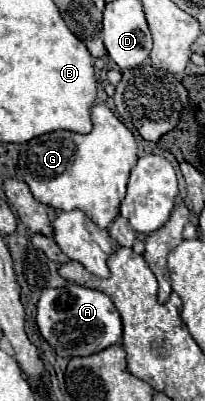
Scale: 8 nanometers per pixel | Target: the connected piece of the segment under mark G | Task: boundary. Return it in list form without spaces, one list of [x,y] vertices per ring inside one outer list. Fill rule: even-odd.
[[[95,105],[91,109],[91,121],[93,121],[93,131],[89,135],[73,135],[73,131],[53,131],[39,135],[29,143],[21,145],[17,177],[27,183],[27,187],[31,189],[33,197],[39,203],[49,205],[57,211],[81,209],[95,225],[107,229],[119,215],[119,205],[125,197],[129,171],[137,163],[137,141],[133,133],[105,105]]]

